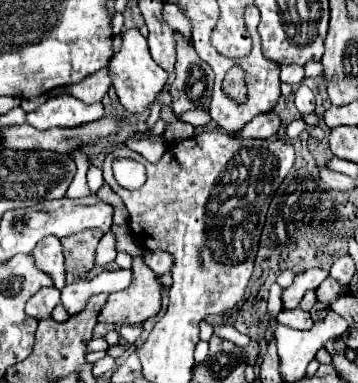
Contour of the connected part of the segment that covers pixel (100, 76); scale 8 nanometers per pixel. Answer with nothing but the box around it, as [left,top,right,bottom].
[67,66,111,104]

